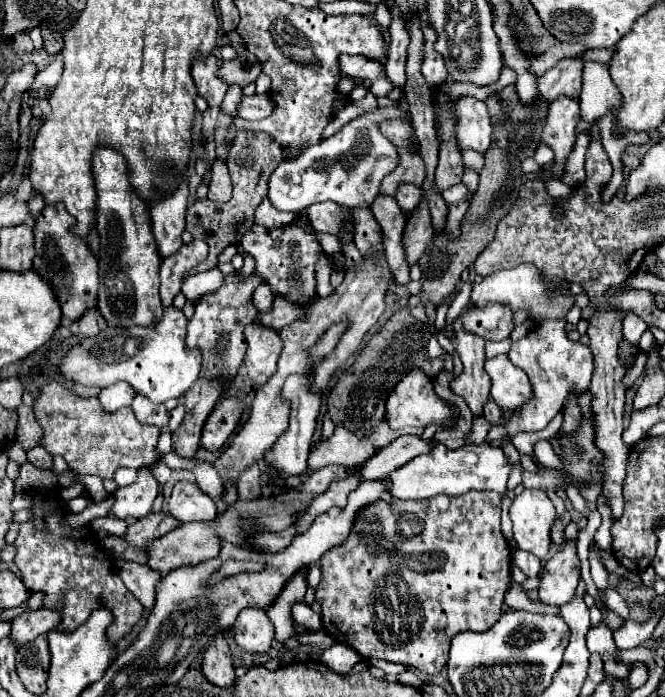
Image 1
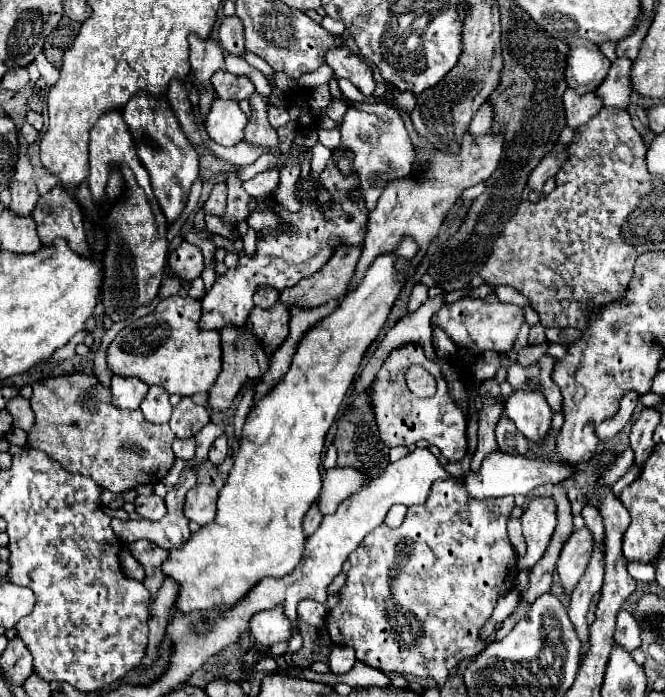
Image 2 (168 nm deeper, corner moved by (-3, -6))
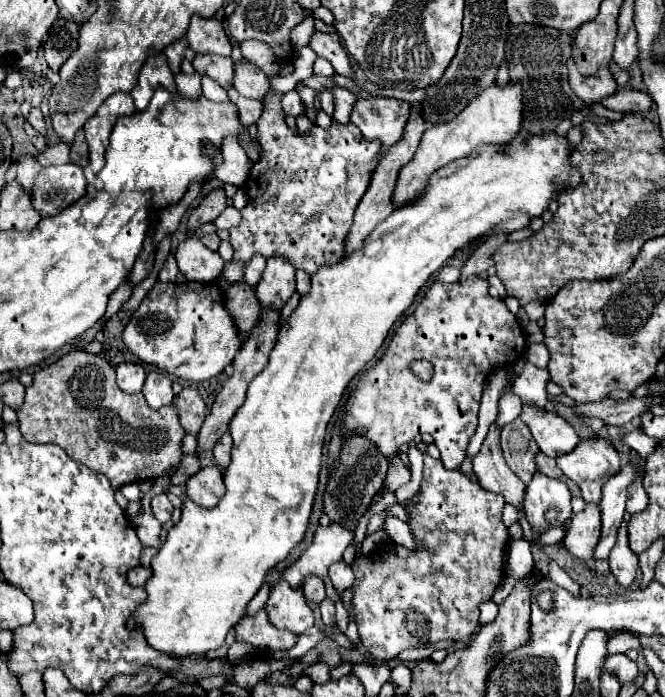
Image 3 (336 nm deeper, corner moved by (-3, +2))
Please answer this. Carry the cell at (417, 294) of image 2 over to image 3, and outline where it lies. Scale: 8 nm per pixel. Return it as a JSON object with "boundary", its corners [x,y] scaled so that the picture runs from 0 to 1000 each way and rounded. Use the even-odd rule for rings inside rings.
{"boundary":[[[704,396],[701,402],[668,407],[656,405],[641,419],[635,436],[614,453],[605,468],[589,482],[571,519],[544,537],[535,557],[517,582],[517,600],[511,605],[514,631],[529,623],[547,623],[565,637],[565,643],[589,660],[602,648],[605,637],[614,637],[629,623],[644,620],[662,646],[662,660],[671,671],[689,671],[701,654],[701,640],[707,626],[719,614],[719,585],[734,537],[746,528],[758,528],[788,514],[791,485],[776,459],[776,453],[761,442],[761,436],[734,422],[734,405],[722,396]],[[641,514],[653,522],[650,545],[629,545],[620,534],[620,519]]]}

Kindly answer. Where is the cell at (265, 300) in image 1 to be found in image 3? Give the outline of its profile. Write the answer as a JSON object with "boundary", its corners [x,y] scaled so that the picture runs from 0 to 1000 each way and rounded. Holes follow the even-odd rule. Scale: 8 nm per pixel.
{"boundary":[[[382,364],[382,370],[370,379],[370,387],[367,387],[367,402],[379,410],[388,407],[394,390],[397,390],[397,382],[400,382],[400,370],[394,364]]]}

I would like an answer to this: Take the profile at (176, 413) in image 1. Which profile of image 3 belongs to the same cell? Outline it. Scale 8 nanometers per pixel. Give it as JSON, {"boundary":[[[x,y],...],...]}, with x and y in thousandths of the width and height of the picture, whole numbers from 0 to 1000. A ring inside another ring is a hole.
{"boundary":[[[277,557],[262,571],[262,580],[271,588],[268,594],[271,594],[271,605],[274,605],[277,617],[283,623],[298,623],[310,594],[313,594],[313,585],[310,585],[304,568],[295,560],[289,560],[289,557]]]}

